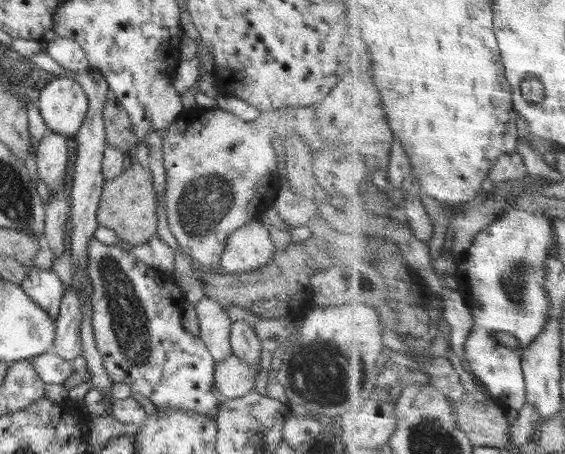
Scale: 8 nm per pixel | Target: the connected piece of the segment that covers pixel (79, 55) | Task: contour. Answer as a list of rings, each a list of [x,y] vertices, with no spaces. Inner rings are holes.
[[[50,35],[44,43],[44,51],[65,70],[85,72],[89,69],[86,52],[70,38]]]

